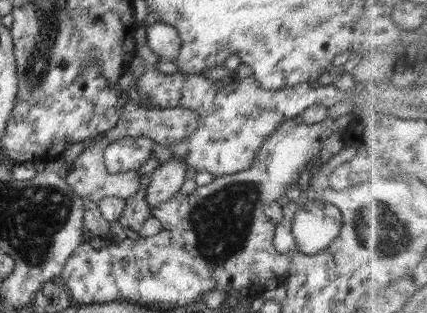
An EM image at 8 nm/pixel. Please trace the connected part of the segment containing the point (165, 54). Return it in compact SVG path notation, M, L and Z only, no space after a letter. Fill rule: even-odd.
M157 21L154 24L144 25L146 41L150 49L160 55L164 61L173 61L180 53L180 36L176 28Z

